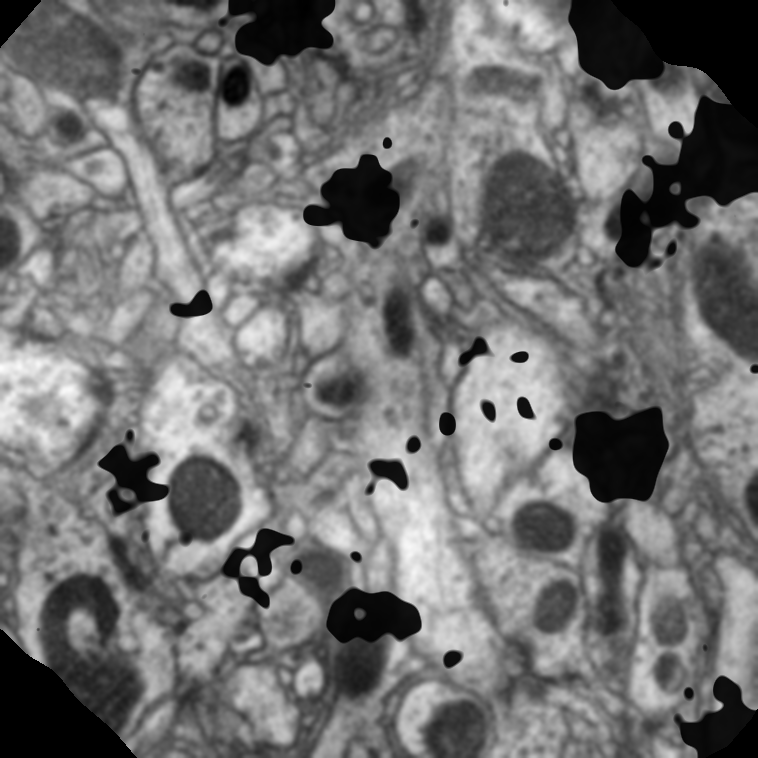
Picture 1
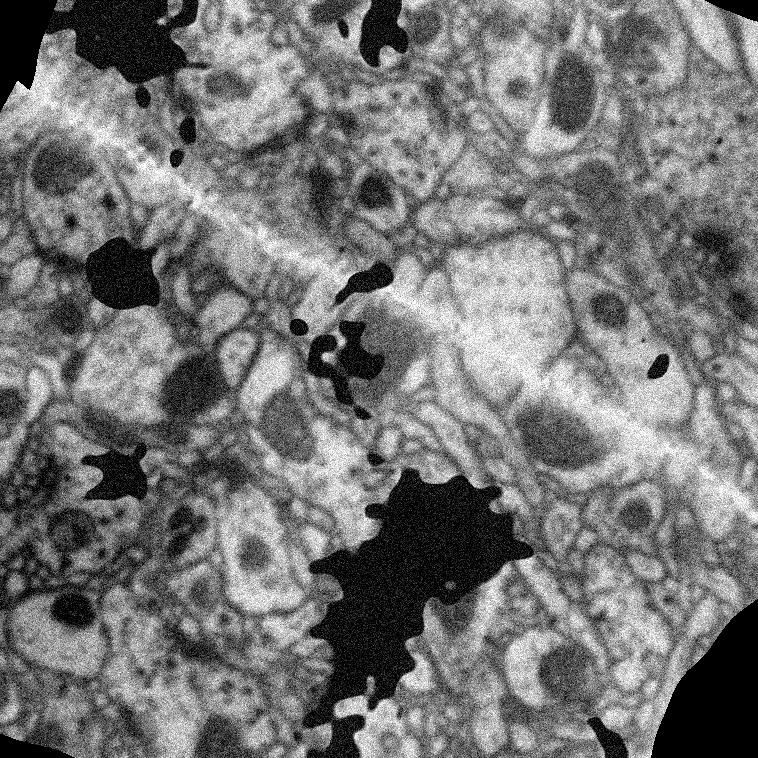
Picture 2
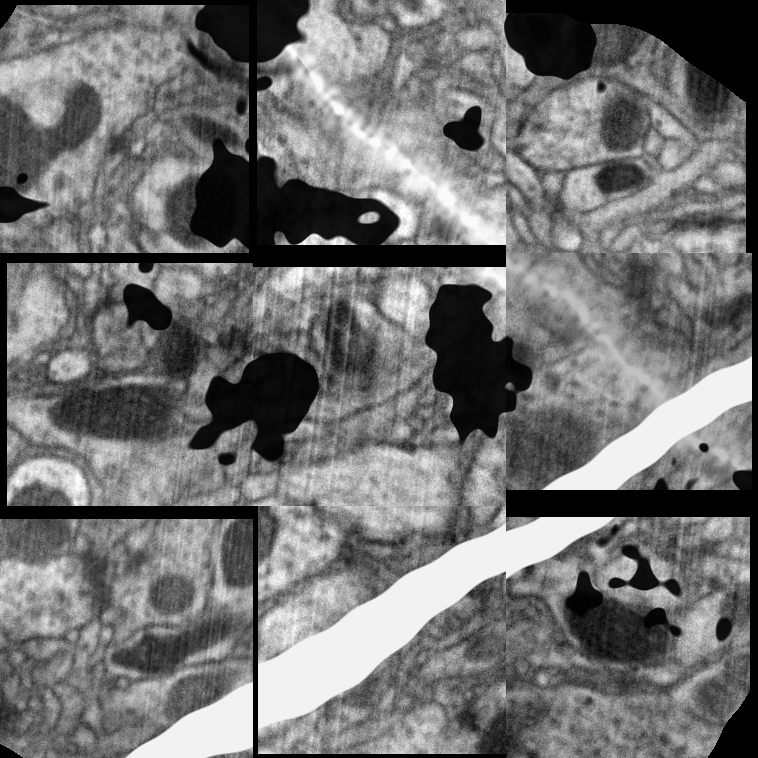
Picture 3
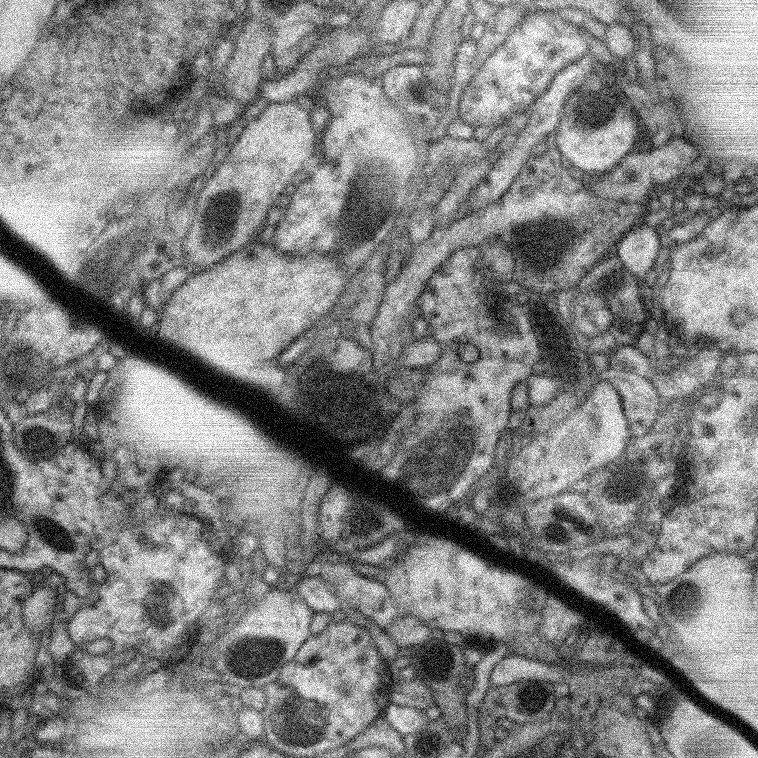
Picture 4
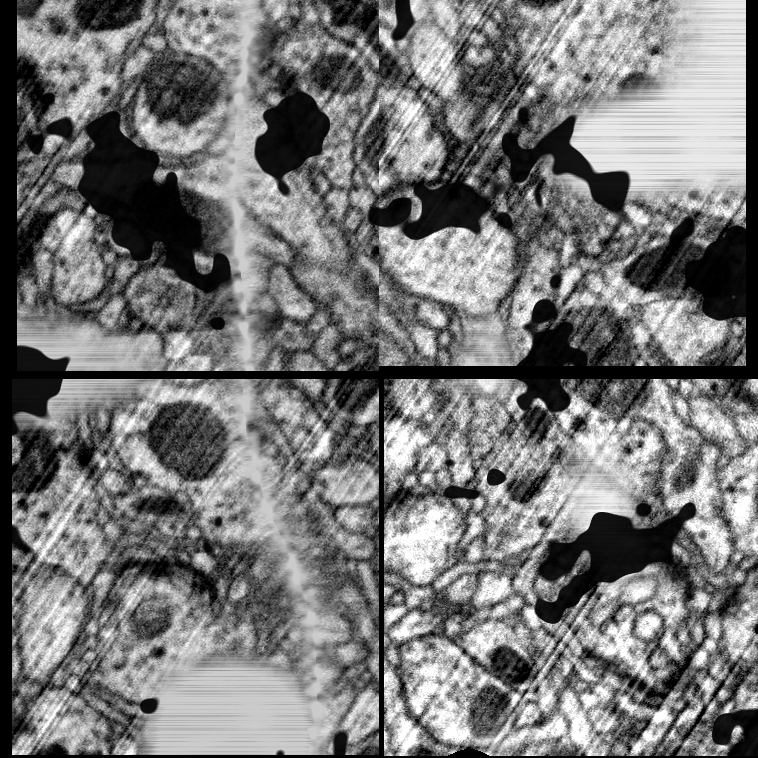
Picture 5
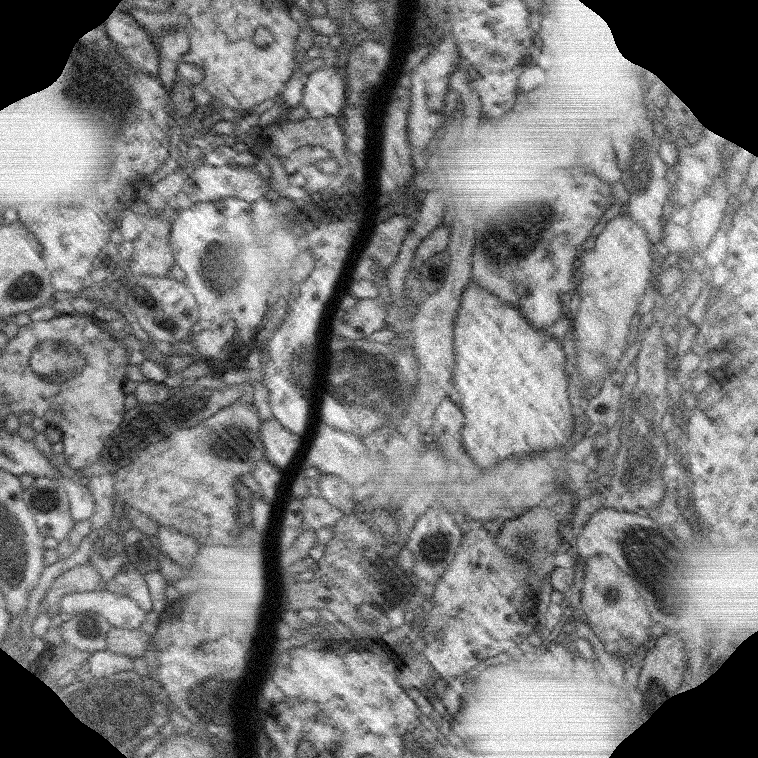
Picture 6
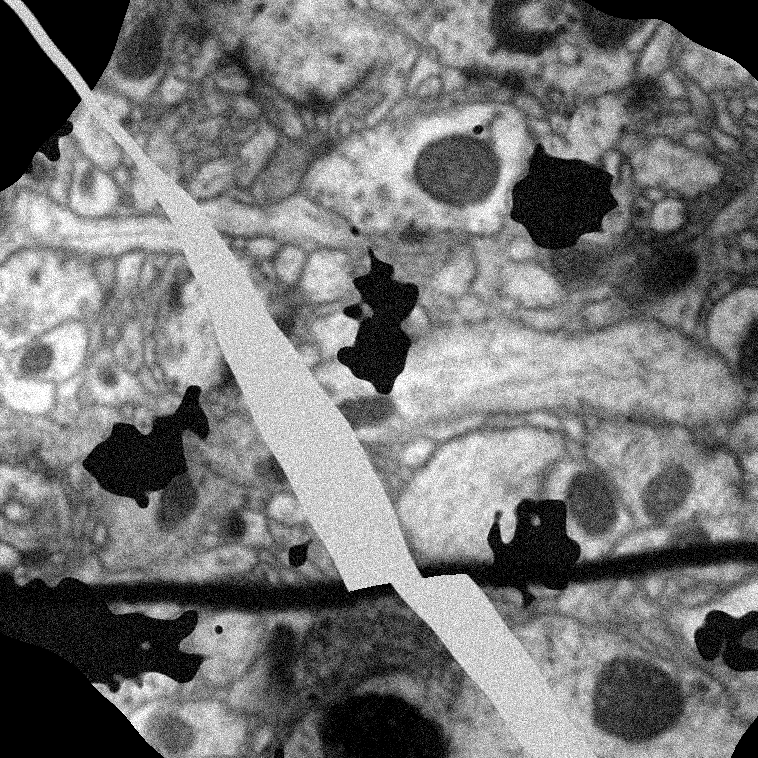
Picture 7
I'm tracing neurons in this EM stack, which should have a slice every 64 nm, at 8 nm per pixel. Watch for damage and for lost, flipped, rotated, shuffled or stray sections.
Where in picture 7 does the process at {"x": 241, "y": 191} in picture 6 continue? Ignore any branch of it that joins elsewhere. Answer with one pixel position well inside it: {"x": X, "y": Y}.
{"x": 597, "y": 126}

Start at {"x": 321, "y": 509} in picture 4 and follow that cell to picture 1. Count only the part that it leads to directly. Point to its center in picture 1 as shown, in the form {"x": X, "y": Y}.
{"x": 272, "y": 243}

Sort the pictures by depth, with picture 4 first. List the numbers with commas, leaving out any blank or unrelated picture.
4, 2, 6, 3, 5, 1, 7

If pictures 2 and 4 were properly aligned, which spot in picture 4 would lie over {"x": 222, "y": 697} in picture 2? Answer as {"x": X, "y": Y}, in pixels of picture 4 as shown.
{"x": 720, "y": 431}

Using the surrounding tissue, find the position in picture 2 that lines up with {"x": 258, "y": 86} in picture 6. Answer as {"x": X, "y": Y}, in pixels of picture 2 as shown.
{"x": 362, "y": 700}

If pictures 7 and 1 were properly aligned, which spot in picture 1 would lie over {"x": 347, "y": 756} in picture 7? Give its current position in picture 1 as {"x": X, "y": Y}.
{"x": 741, "y": 254}

